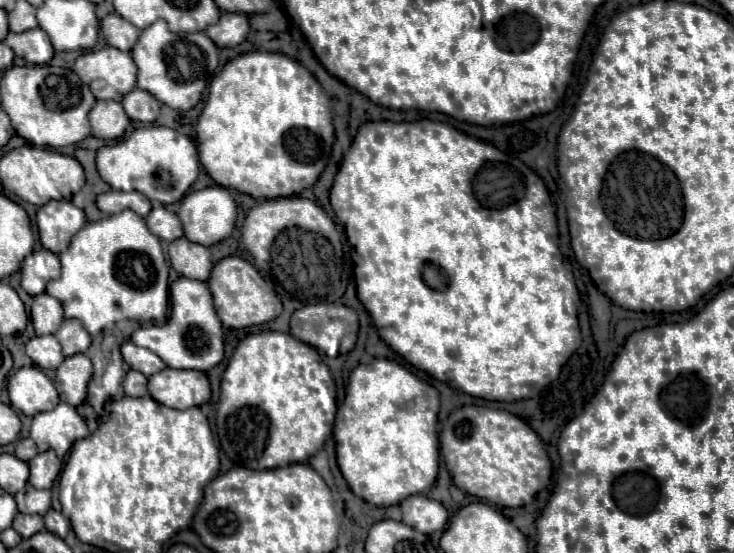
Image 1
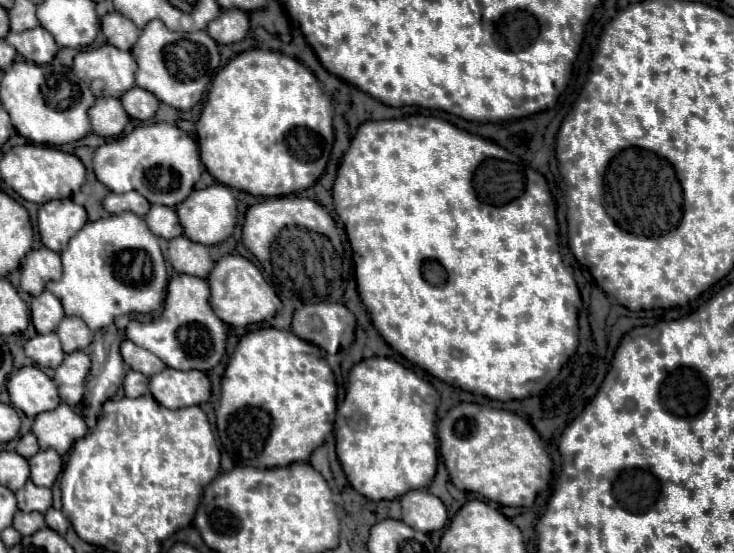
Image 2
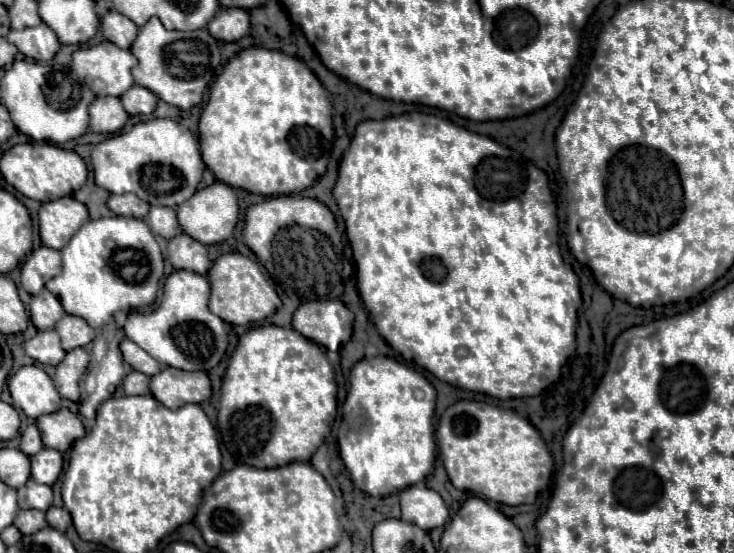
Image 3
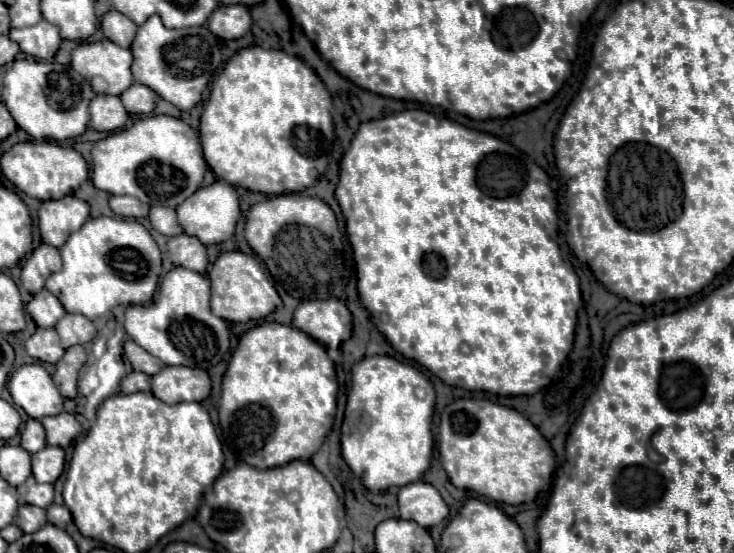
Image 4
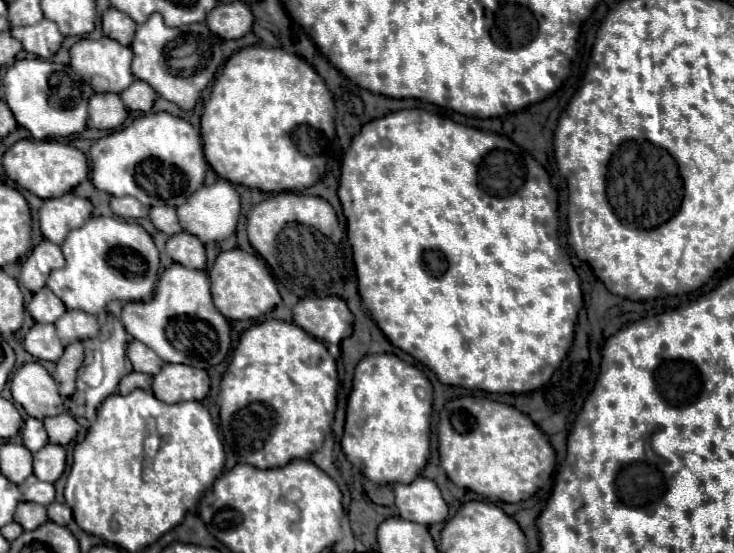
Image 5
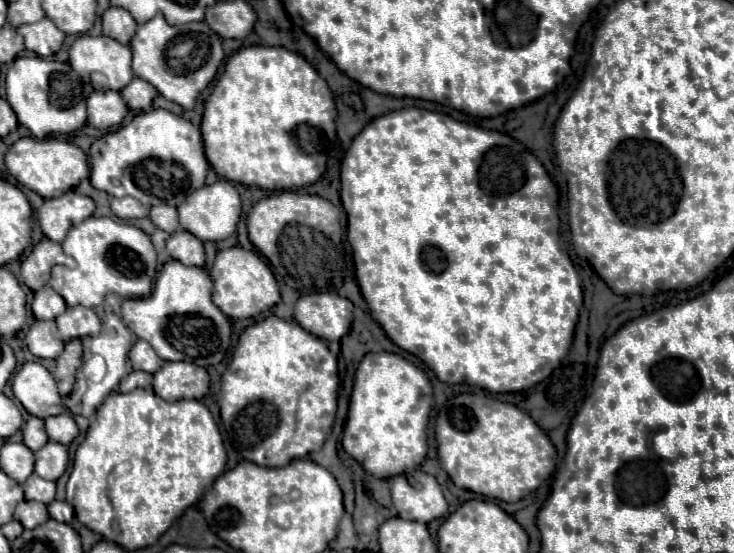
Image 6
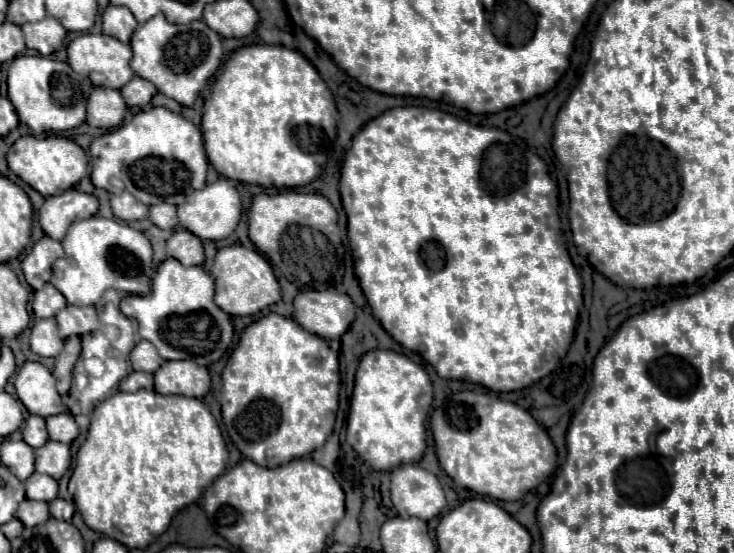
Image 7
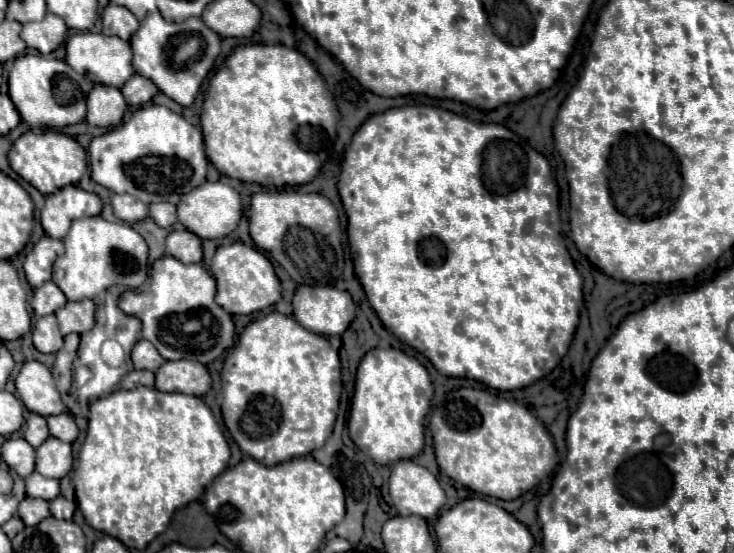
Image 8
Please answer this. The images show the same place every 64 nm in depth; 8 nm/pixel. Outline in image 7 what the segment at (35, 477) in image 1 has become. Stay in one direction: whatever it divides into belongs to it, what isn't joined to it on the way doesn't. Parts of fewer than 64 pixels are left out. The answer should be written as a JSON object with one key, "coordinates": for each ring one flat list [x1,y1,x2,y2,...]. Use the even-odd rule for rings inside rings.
{"coordinates":[[48,440,42,448,34,452,36,456,36,472,52,476,56,480,70,468,70,446,60,444,56,440]]}

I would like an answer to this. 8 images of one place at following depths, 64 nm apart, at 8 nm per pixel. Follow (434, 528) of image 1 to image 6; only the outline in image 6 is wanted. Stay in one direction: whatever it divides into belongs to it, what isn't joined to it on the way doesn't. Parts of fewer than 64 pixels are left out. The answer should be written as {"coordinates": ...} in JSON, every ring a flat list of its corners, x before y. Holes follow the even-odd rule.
{"coordinates":[[416,470,410,480,406,476,394,476,390,486,394,508,404,520,428,524,448,514,448,504,444,500,442,488,434,476,422,470]]}

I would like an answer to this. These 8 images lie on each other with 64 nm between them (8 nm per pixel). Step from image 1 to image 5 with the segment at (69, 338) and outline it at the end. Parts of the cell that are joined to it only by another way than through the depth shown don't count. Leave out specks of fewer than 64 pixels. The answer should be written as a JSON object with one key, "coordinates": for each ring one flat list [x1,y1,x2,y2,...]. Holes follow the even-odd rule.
{"coordinates":[[68,310,56,322,56,332,58,332,62,344,68,346,72,342,98,338,100,328,98,328,98,322,94,316,88,316,86,312,80,312,80,310]]}

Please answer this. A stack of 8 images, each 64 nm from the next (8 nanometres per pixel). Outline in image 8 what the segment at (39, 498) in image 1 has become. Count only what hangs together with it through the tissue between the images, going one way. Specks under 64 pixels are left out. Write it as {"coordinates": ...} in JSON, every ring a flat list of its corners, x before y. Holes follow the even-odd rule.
{"coordinates":[[32,472,26,478,26,494,30,498,42,498,42,500,50,502,60,494,60,484,56,478,48,478,38,472]]}

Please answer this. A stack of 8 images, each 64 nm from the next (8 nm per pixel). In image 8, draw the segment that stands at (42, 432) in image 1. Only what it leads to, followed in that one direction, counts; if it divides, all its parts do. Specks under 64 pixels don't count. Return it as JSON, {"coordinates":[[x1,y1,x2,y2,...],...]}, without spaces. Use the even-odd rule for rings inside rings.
{"coordinates":[[58,414,58,416,48,416,48,430,50,436,64,440,67,443,73,443,78,438,78,426,72,418,72,414]]}

